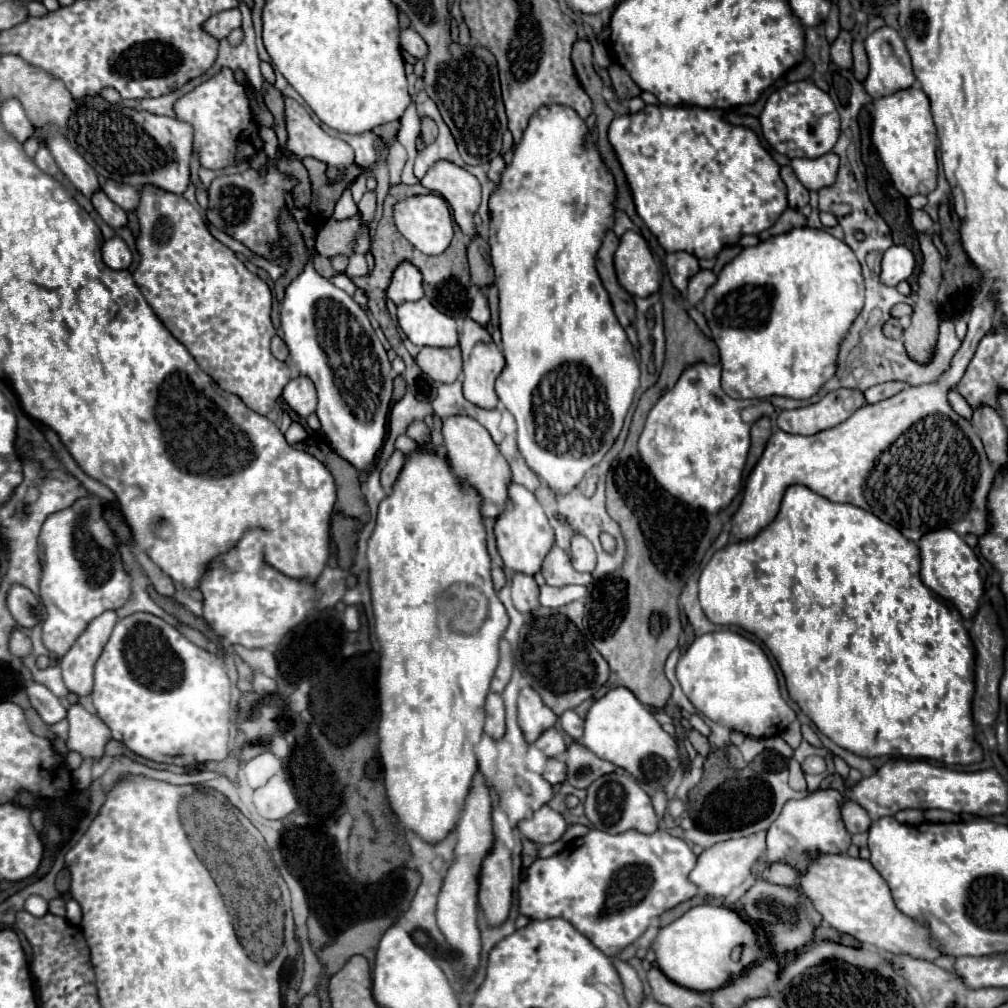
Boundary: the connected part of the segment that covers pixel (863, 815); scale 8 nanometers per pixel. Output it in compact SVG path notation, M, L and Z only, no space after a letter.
M846 801L842 805L842 821L844 821L844 825L850 833L864 833L864 831L870 829L868 813L852 801Z

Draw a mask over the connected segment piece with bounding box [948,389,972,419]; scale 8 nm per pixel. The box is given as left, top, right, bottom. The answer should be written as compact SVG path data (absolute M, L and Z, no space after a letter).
M950 389L950 393L948 393L948 401L952 403L952 409L954 409L958 415L962 415L962 417L966 417L966 419L970 419L972 407L966 403L966 399L964 399L956 389Z

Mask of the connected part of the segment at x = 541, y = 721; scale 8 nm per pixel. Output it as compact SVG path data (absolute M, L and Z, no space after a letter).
M524 687L518 697L518 723L526 735L526 741L534 743L542 731L554 727L556 715L544 705L542 697L532 687Z

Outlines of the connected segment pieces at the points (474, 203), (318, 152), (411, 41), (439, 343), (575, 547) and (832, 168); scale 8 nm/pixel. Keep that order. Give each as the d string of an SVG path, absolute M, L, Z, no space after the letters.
M440 159L428 169L420 183L430 191L440 193L448 201L464 235L476 235L472 217L480 205L480 183L472 173L468 173L464 167Z
M286 99L286 129L288 145L286 151L298 159L316 157L328 165L328 177L336 179L346 165L354 163L354 151L342 139L334 139L312 121L308 111L294 99Z
M412 27L400 31L400 47L416 59L424 59L428 55L428 45L422 41L422 37L418 37L418 33L414 33Z
M420 299L416 303L406 303L398 307L398 325L402 327L402 331L406 333L406 337L418 345L418 347L454 347L458 345L458 327L456 321L444 313L440 313L438 309L434 309L434 305L430 305L430 301Z
M574 535L570 539L570 559L574 569L582 573L592 573L596 567L596 551L592 543L582 535Z
M826 153L818 159L792 159L792 169L806 189L818 191L820 187L832 185L838 171L838 157Z

